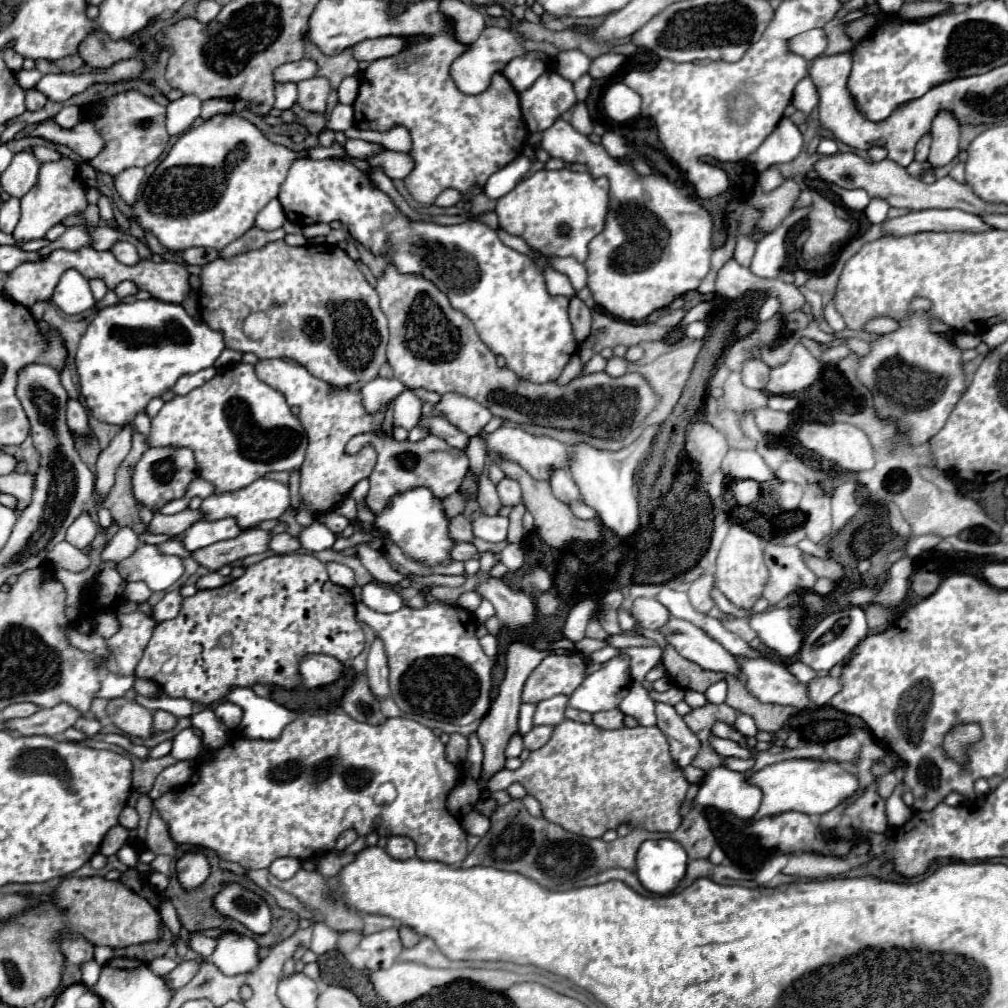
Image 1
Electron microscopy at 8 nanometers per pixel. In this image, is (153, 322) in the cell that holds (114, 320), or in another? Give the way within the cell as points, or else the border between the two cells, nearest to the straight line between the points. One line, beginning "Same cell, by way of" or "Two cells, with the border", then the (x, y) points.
Same cell, by way of (133, 319)

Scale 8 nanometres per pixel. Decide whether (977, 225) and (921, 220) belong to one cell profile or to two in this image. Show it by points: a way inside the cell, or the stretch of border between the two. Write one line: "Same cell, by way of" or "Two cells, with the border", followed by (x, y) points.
Same cell, by way of (949, 220)

